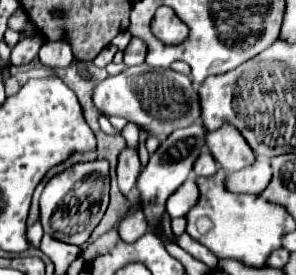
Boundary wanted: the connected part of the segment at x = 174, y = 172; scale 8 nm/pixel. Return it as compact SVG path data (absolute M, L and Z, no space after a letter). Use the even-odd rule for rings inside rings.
M197 122L189 128L175 130L167 140L163 140L159 150L151 156L149 164L143 168L143 172L137 180L137 188L141 192L141 204L143 204L143 212L147 216L147 222L159 222L161 220L167 198L187 180L187 176L193 170L195 160L205 150L205 136L207 136L207 130L201 122Z

